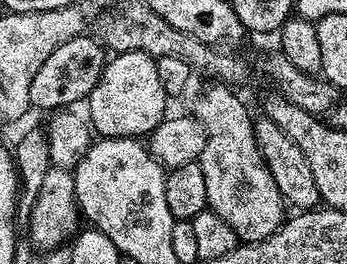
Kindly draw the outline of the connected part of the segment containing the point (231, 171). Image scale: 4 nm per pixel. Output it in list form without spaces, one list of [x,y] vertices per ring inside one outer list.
[[[220,81],[214,82],[197,99],[197,104],[191,108],[192,114],[205,128],[205,144],[200,157],[200,165],[203,169],[203,178],[207,184],[208,210],[215,212],[231,229],[235,229],[238,240],[246,243],[257,243],[265,239],[271,233],[280,229],[287,218],[287,200],[279,193],[275,185],[275,177],[271,177],[265,158],[261,156],[261,147],[253,132],[254,116],[249,116],[245,103],[236,95],[232,86]]]

